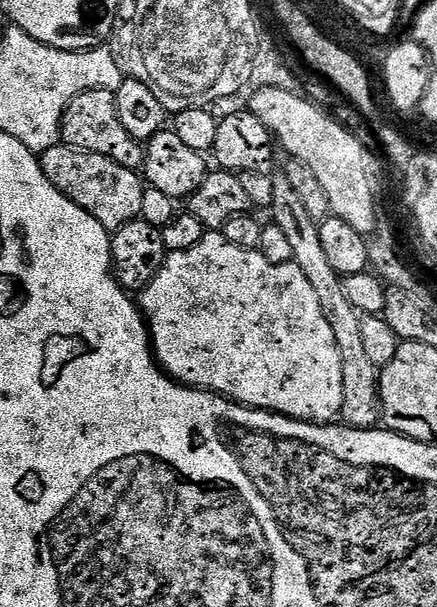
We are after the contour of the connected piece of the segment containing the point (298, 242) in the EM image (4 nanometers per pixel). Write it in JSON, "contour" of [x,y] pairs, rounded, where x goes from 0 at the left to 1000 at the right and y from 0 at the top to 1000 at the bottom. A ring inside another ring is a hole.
{"contour":[[[657,287],[622,288],[627,305],[627,331],[618,343],[620,366],[636,371],[636,377],[654,382],[664,405],[673,409],[668,432],[691,450],[700,450],[700,463],[719,474],[728,488],[728,502],[737,502],[737,516],[746,516],[746,529],[755,529],[755,542],[764,549],[764,563],[773,567],[773,588],[783,588],[783,674],[778,690],[799,703],[817,703],[831,710],[858,705],[872,695],[870,674],[870,614],[872,606],[847,595],[838,583],[833,557],[828,555],[828,529],[833,519],[801,499],[792,489],[787,461],[755,438],[732,389],[732,367],[700,344],[691,325],[682,325],[682,311],[659,297]]]}

